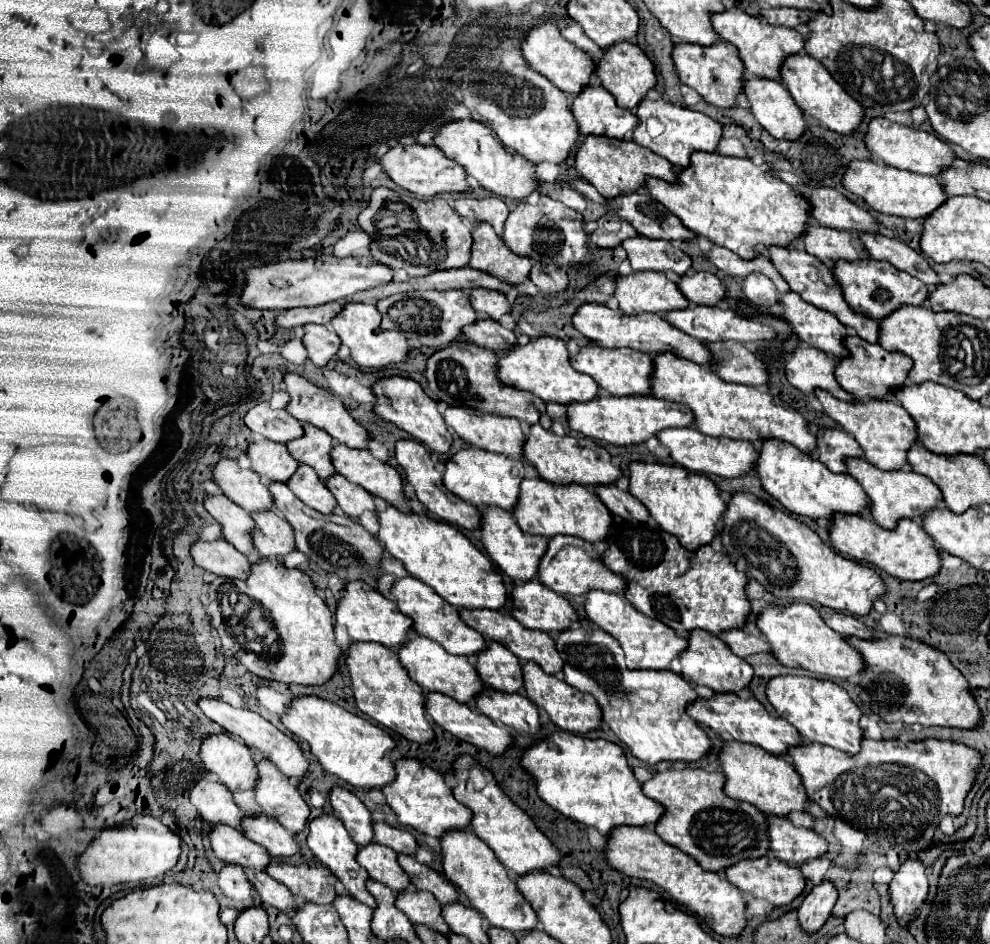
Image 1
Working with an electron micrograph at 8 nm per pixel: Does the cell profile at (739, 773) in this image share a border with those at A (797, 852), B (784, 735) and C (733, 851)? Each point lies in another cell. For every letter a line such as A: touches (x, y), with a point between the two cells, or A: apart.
A: touches (776, 816)
B: touches (757, 746)
C: touches (740, 799)

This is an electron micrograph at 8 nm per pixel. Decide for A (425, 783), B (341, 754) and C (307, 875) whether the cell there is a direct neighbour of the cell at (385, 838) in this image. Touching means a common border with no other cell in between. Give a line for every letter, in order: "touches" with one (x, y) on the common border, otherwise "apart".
A: touches (408, 828)
B: apart
C: apart

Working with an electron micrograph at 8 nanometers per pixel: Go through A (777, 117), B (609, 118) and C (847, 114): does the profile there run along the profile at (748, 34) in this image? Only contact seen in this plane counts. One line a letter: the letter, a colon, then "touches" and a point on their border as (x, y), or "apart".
A: touches (764, 78)
B: apart
C: touches (786, 60)

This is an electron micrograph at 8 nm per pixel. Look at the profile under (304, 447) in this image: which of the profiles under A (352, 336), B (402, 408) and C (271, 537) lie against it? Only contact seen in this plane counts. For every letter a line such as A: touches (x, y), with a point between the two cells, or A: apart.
A: apart
B: apart
C: apart

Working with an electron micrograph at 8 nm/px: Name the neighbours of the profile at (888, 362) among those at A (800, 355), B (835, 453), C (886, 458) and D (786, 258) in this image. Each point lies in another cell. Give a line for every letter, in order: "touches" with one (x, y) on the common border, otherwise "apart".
A: touches (841, 385)
B: apart
C: touches (875, 398)
D: touches (864, 340)

